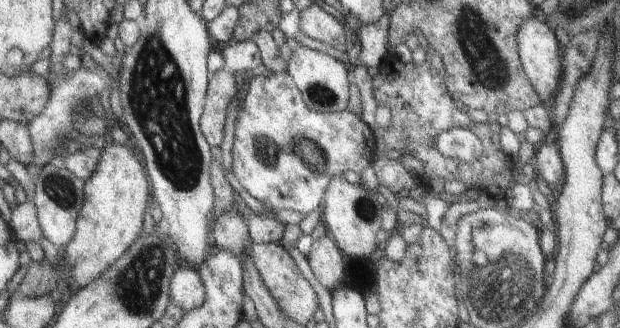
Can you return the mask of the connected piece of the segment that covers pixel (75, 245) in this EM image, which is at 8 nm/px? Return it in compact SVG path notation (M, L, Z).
M109 138L92 178L85 186L85 205L77 237L62 248L73 268L69 286L72 293L75 294L96 280L139 240L148 197L148 175L144 171L144 165L136 157L136 151L130 145L118 145Z

